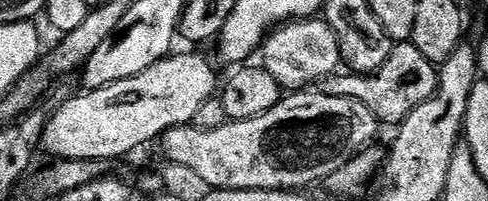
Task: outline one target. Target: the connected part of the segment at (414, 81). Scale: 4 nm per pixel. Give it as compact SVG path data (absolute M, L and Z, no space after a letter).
M412 40L398 42L387 56L383 68L373 74L332 74L323 83L323 93L355 100L363 104L363 108L368 108L377 117L378 123L385 125L386 122L387 125L393 126L392 128L397 128L407 120L407 116L411 116L411 112L415 112L415 108L419 108L419 104L435 96L438 73L438 67L431 60L427 60L427 56L419 52L419 48L415 48Z

